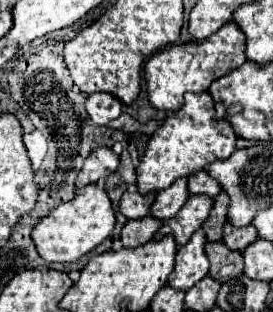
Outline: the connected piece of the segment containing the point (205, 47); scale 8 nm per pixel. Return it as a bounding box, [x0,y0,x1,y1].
[145,20,247,110]

